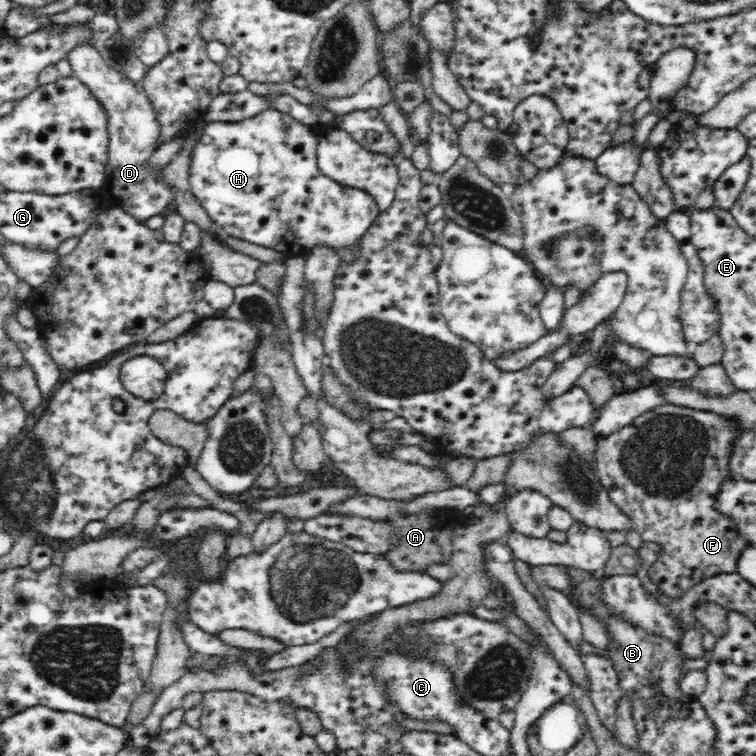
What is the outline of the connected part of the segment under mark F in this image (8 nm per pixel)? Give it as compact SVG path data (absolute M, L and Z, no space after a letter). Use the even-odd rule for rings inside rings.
M666 403L638 416L632 424L610 436L596 438L594 468L599 482L608 492L610 500L631 517L634 529L642 540L658 543L662 547L662 557L650 571L650 576L660 593L672 600L679 599L705 577L736 571L739 556L750 545L738 535L734 521L722 517L712 508L723 481L732 476L730 454L735 439L743 430L735 418Z

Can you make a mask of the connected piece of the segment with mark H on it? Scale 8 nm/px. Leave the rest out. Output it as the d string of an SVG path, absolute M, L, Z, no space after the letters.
M275 108L265 109L264 112L257 113L256 116L247 117L241 121L211 121L208 122L202 136L198 139L198 144L191 154L190 167L190 188L192 194L199 200L199 203L206 209L212 222L219 230L226 234L257 244L264 248L273 248L281 252L287 259L292 257L300 257L304 253L308 253L314 247L322 245L333 249L336 253L344 249L359 248L360 240L369 229L369 225L376 220L380 209L376 206L374 197L370 196L364 189L357 189L338 184L335 180L324 176L320 172L317 164L318 144L320 138L316 138L310 131L310 126L294 120L287 113L280 112Z

